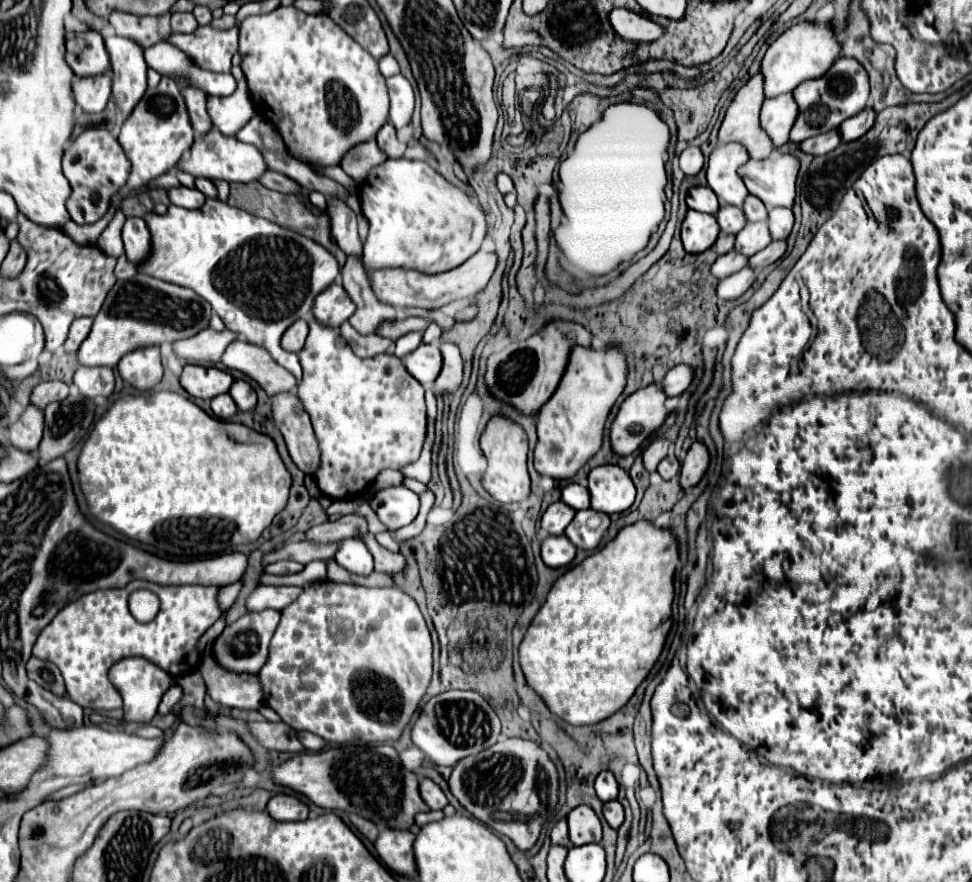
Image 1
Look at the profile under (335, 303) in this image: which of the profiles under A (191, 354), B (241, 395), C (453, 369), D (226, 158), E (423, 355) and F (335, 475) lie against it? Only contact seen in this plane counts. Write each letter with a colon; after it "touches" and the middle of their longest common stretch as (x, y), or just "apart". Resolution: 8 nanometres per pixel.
A: apart
B: apart
C: apart
D: apart
E: apart
F: touches (324, 323)

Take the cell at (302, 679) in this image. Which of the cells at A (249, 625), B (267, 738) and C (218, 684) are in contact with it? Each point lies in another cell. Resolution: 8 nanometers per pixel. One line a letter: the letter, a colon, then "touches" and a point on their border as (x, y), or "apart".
A: touches (269, 642)
B: touches (288, 725)
C: touches (261, 688)

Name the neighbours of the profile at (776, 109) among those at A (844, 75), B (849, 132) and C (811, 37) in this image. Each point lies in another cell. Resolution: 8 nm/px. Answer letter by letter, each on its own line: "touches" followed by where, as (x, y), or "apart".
A: touches (796, 116)
B: apart
C: touches (777, 95)

